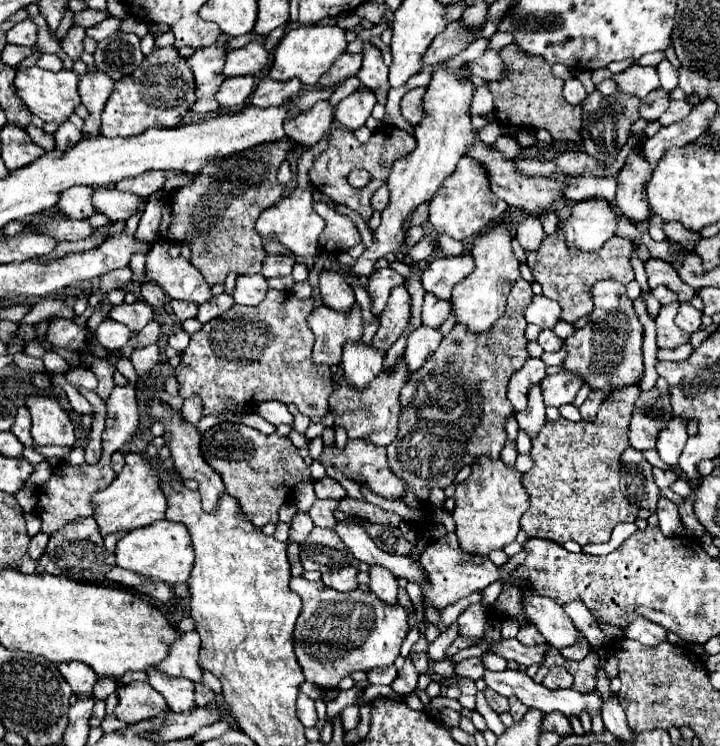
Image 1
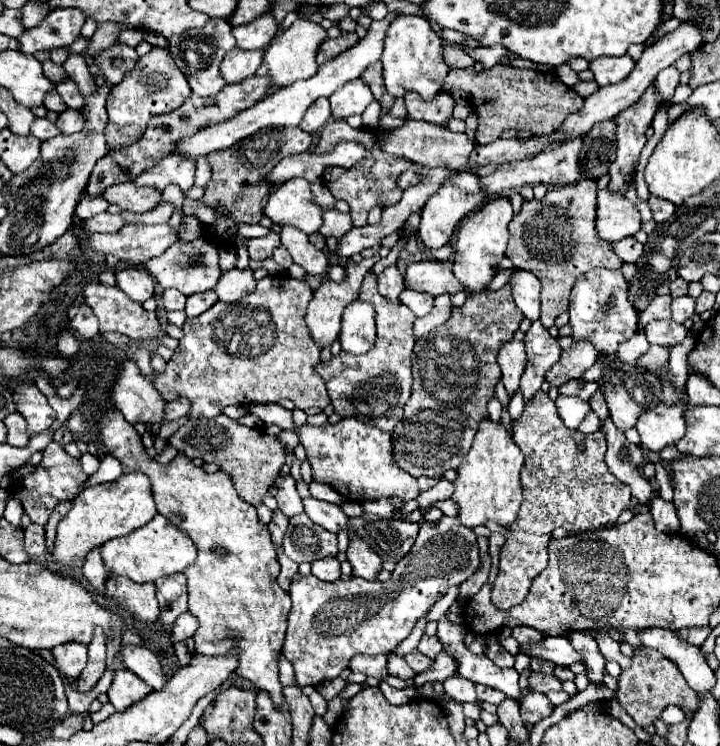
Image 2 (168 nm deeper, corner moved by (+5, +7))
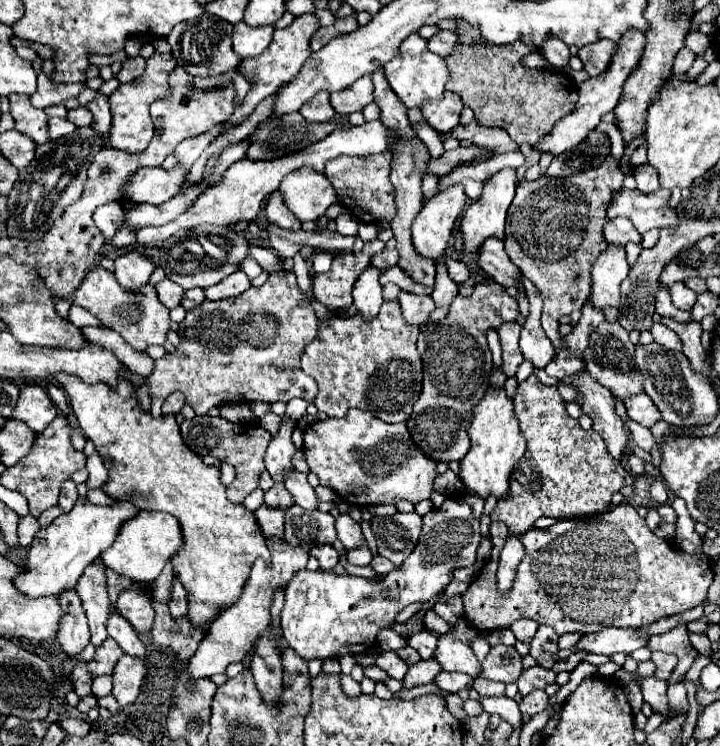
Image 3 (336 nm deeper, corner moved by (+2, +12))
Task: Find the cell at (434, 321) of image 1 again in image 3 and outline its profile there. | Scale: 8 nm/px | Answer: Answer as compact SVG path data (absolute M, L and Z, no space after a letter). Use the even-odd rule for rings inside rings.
M401 292L399 304L401 304L403 318L407 320L407 324L413 324L413 326L427 324L429 314L435 308L431 296L417 296L417 294L411 294L411 292Z

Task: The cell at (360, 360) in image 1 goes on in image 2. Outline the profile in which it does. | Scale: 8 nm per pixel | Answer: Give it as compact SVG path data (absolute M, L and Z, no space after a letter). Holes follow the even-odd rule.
M354 301L342 315L342 327L338 341L342 351L362 355L368 353L376 343L376 325L374 325L374 307L366 301Z

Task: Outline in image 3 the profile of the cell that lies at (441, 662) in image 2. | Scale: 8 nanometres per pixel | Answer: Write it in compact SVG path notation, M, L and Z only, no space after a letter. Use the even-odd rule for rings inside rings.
M435 658L429 660L419 660L417 664L409 666L409 672L403 680L403 688L413 688L413 686L421 686L421 684L429 684L435 680L435 676L441 672L441 668L437 666Z

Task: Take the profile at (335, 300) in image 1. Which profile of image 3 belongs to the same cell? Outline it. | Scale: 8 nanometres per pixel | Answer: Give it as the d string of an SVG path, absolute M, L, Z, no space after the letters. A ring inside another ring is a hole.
M281 190L269 194L265 210L267 210L269 222L273 222L281 228L287 228L287 230L301 230L301 222L289 212L289 208L285 204L285 198L281 196Z

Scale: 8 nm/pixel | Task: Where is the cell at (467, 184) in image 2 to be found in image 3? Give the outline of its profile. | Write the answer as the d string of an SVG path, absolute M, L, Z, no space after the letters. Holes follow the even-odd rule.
M457 184L423 204L411 226L413 246L419 256L439 260L445 254L455 222L465 208L465 200L463 186Z

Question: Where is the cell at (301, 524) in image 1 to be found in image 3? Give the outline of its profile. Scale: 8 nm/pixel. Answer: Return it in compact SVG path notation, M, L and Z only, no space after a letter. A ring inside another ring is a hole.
M281 420L279 430L273 434L273 440L269 442L269 448L265 452L265 468L273 476L275 482L283 482L283 472L293 470L291 456L295 452L295 446L291 442L291 432L295 430L293 420Z

